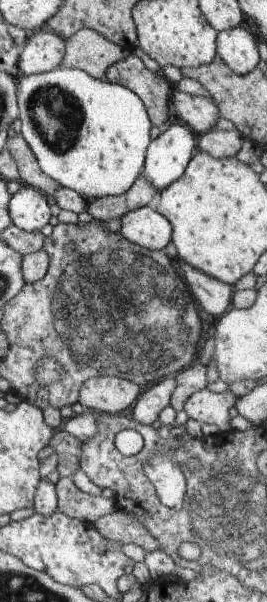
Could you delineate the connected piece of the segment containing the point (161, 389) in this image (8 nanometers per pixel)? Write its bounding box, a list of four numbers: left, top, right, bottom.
[133,375,175,426]

